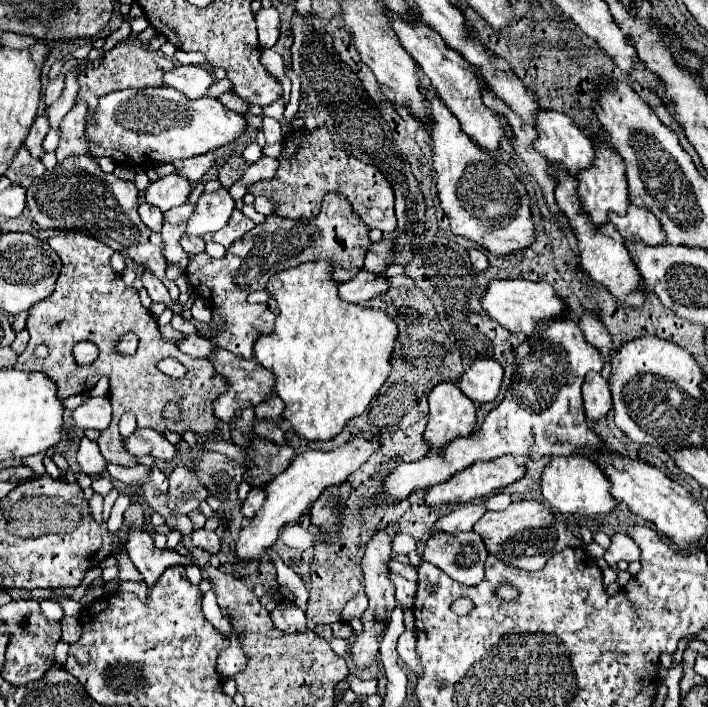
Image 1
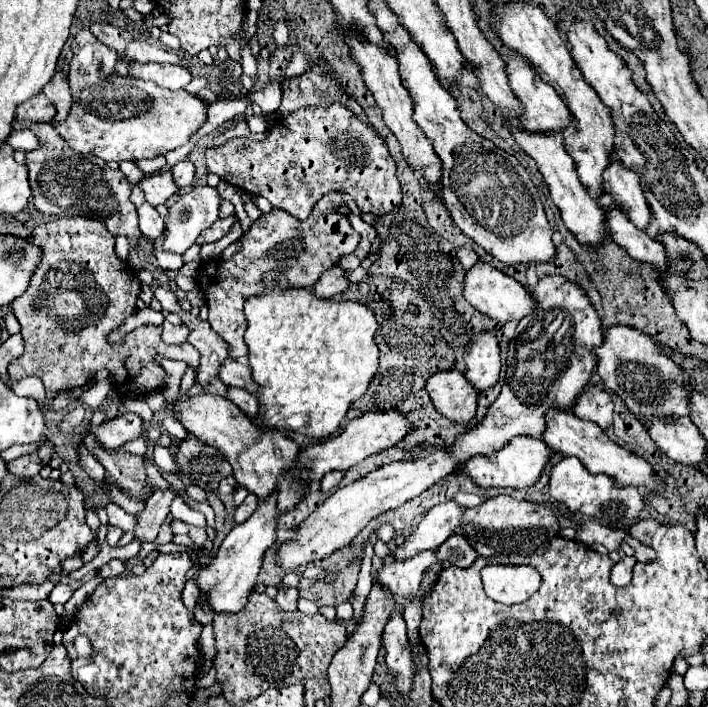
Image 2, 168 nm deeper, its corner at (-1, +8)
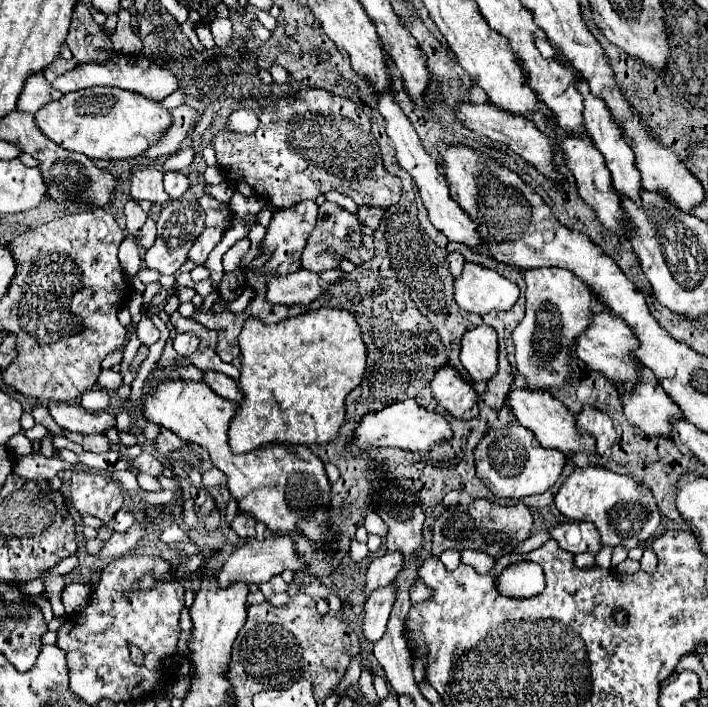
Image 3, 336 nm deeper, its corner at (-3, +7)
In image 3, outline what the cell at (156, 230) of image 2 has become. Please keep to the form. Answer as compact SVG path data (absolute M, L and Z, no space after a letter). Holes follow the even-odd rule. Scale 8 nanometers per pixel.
M148 217L148 221L144 223L144 227L140 229L140 235L138 235L138 241L144 249L150 249L152 243L156 241L156 221L152 217Z

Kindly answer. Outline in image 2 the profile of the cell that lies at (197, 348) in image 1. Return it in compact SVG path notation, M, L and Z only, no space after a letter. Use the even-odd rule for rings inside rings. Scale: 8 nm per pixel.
M164 320L162 324L162 342L164 344L180 344L186 342L186 336L190 334L190 330L182 324L182 326L174 326L168 320Z

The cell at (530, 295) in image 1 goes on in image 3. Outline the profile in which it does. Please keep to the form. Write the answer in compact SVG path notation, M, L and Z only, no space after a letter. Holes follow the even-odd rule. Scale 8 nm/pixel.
M466 263L462 275L454 281L454 299L468 313L488 315L488 313L492 313L492 309L494 311L510 311L518 301L518 295L520 295L520 289L516 283L502 277L498 271L478 265L478 263Z

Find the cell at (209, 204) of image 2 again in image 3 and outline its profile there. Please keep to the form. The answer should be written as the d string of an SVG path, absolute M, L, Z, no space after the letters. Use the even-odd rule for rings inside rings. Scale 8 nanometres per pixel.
M176 199L164 205L160 217L158 217L158 237L156 243L146 251L144 261L150 269L160 271L162 275L174 275L186 261L188 249L192 247L192 241L204 231L204 209L198 201L188 199Z

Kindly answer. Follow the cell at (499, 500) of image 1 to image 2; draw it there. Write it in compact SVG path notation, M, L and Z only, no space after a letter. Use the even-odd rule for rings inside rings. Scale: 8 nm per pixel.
M456 492L456 494L452 496L452 500L454 500L456 504L460 504L460 506L464 506L464 508L468 508L468 506L478 506L478 504L482 502L482 498L480 498L478 494L468 494L468 492Z

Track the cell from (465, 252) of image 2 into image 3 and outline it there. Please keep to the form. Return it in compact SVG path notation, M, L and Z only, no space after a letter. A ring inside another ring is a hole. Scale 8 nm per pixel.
M450 253L450 257L448 257L448 265L450 265L450 273L454 275L454 277L458 277L460 273L462 273L462 269L464 269L464 263L466 263L466 259L464 259L464 255L462 253Z

